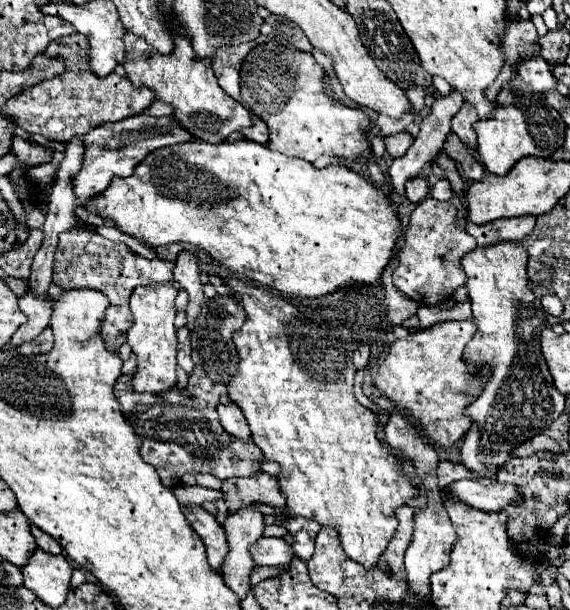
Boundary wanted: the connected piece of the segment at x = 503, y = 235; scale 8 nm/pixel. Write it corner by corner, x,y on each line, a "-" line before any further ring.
517,217
517,219
503,219
491,221
487,225
471,225
467,223
467,233
477,239
477,245
487,247
501,241
521,243
535,227
535,217

